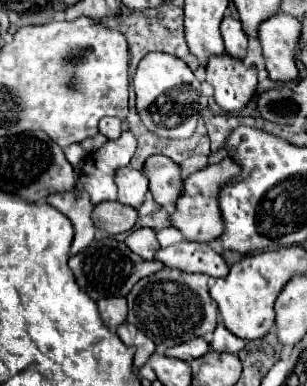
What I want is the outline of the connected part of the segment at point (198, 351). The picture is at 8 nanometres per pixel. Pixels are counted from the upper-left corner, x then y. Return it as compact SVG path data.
M194 338L194 340L190 340L190 342L184 342L184 344L169 347L168 350L166 350L166 356L192 362L192 360L204 356L208 350L210 350L208 338Z

